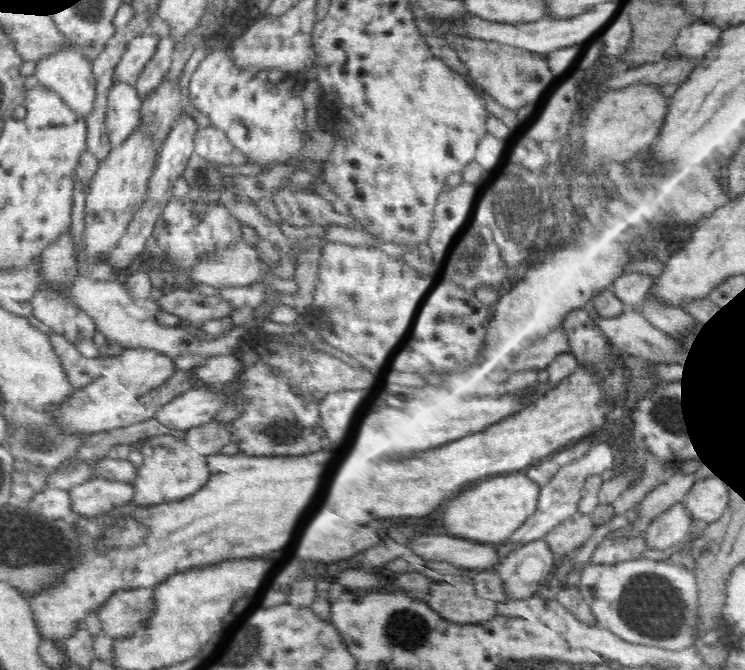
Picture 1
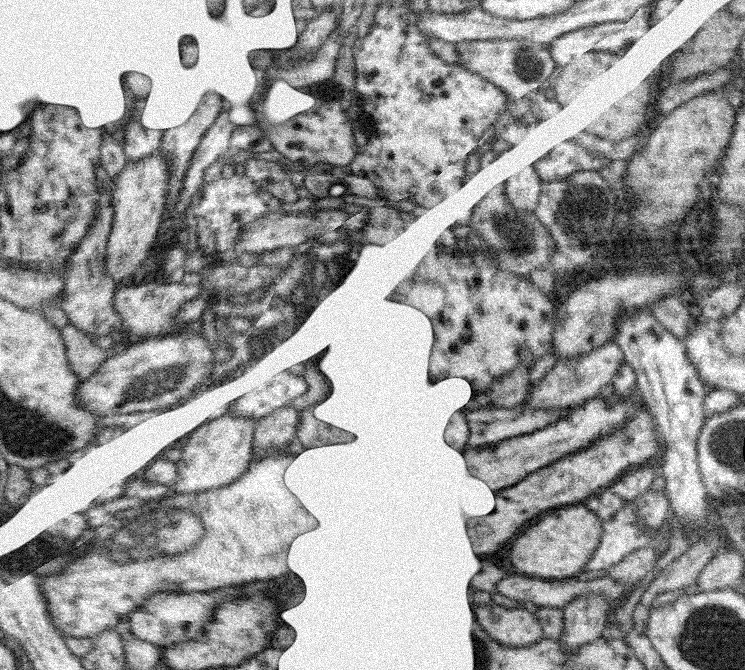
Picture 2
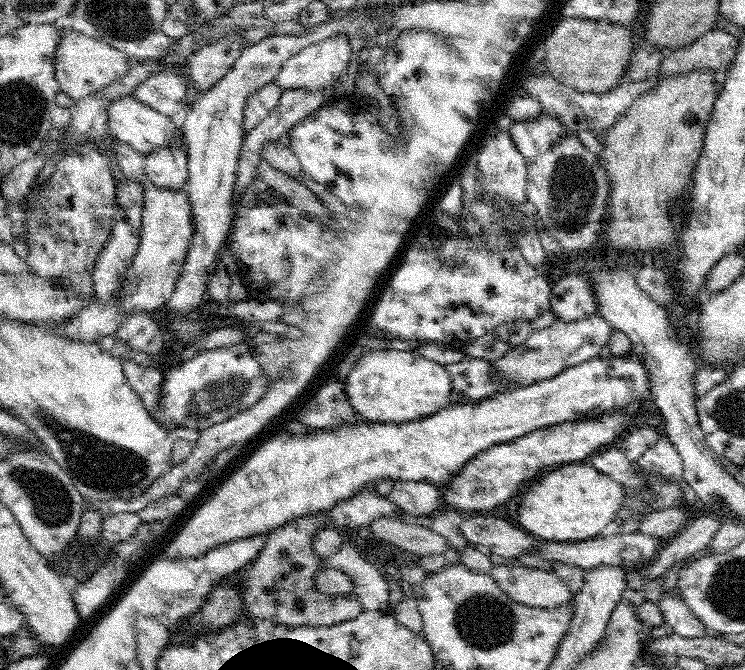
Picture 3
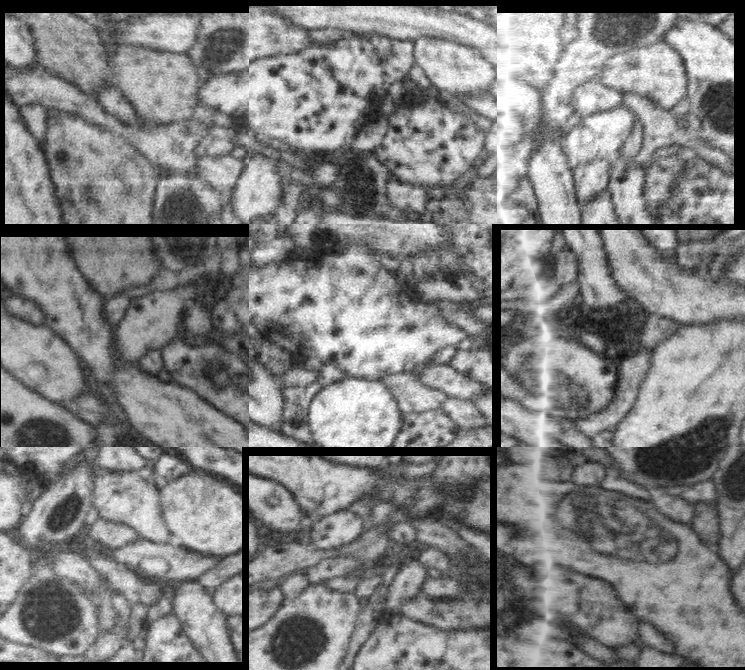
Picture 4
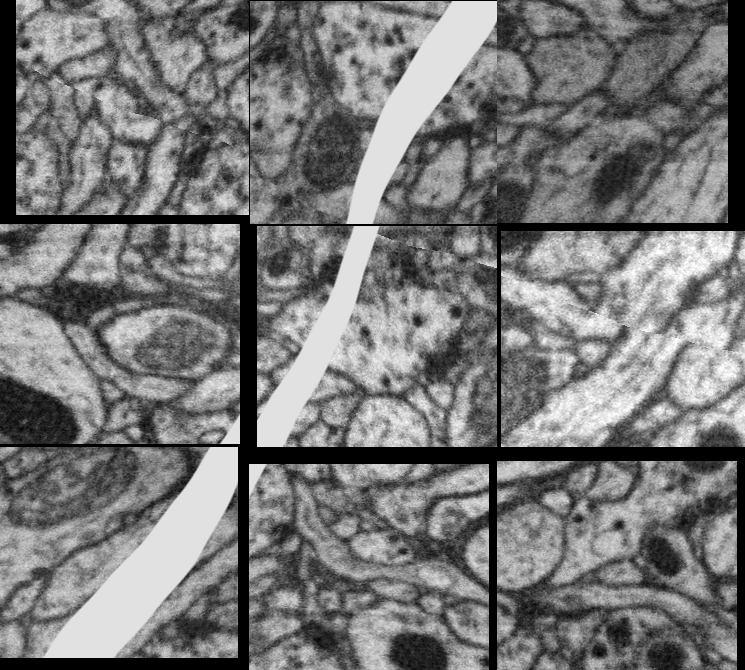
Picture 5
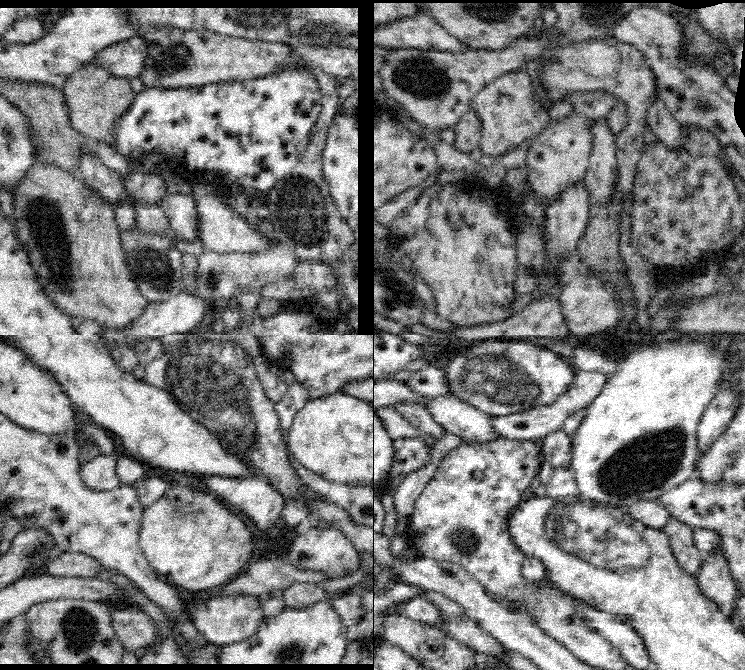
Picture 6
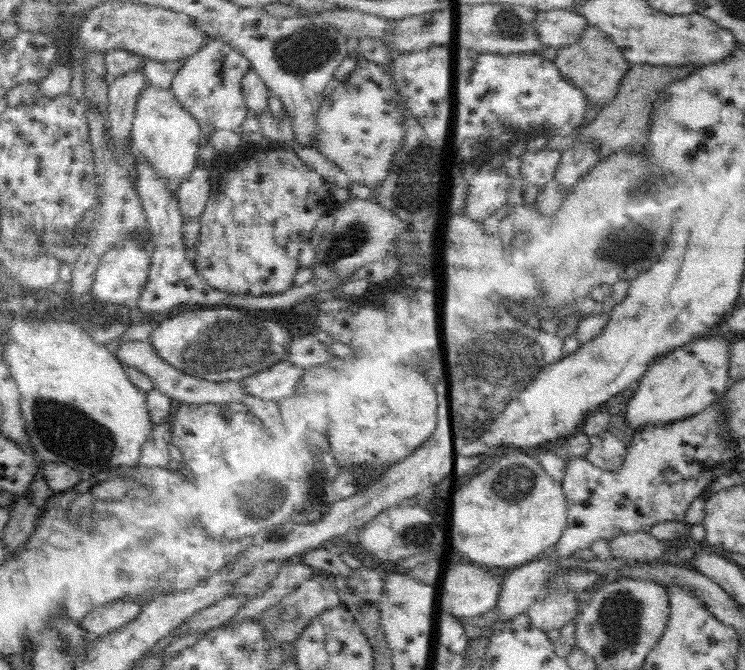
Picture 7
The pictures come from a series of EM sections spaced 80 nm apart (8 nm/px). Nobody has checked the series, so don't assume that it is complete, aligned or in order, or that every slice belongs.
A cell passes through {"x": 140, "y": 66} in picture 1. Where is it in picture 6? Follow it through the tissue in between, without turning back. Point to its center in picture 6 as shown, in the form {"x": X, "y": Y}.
{"x": 595, "y": 105}

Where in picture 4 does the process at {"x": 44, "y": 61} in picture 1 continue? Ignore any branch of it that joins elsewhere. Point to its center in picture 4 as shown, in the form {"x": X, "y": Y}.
{"x": 598, "y": 136}

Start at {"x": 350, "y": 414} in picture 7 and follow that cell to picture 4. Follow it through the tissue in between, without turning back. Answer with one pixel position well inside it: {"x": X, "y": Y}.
{"x": 355, "y": 418}

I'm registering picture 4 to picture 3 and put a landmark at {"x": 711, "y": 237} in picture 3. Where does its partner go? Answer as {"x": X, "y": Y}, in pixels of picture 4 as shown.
{"x": 42, "y": 281}

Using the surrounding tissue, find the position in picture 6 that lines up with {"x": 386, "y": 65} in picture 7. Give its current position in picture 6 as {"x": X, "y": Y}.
{"x": 331, "y": 96}

